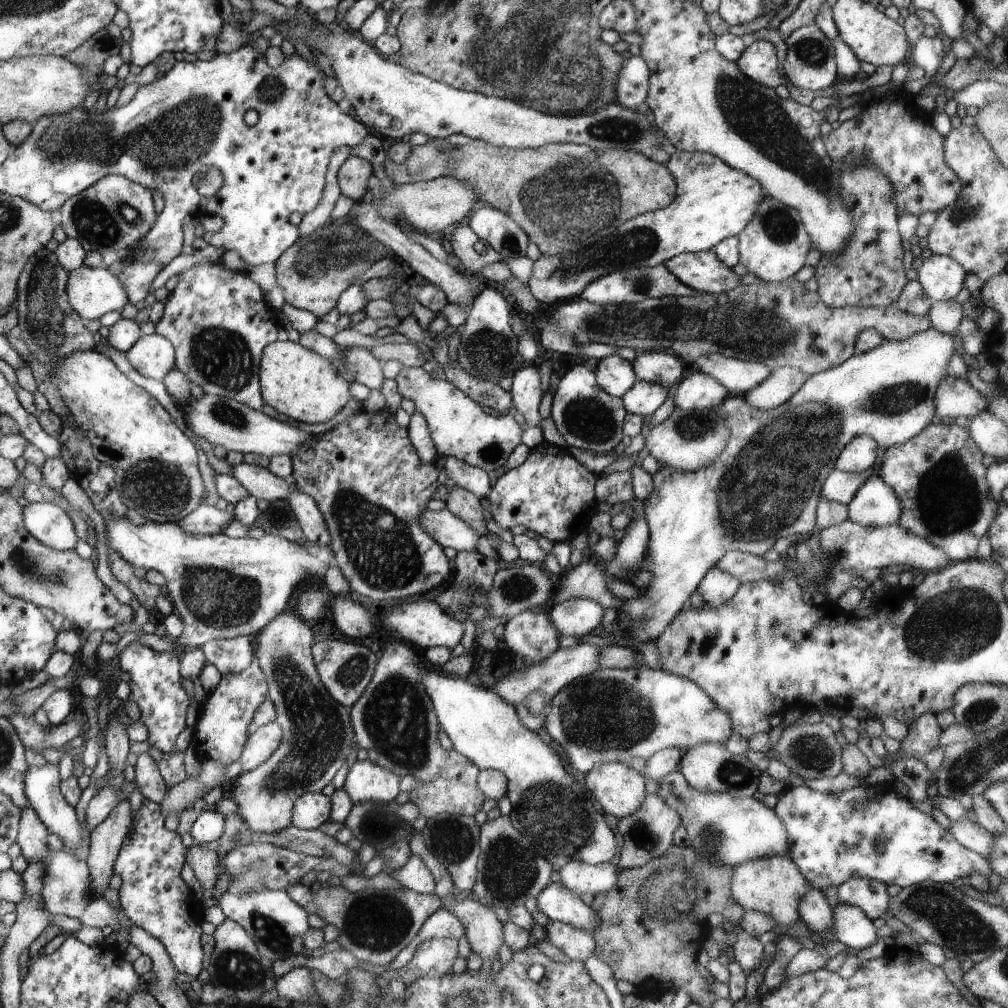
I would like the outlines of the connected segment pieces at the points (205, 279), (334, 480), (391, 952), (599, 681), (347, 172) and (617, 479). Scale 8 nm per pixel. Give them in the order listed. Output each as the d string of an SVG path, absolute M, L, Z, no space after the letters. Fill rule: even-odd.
M204 260L204 264L195 265L187 272L180 274L180 282L172 291L172 298L165 304L163 316L160 322L156 324L156 333L170 340L175 348L175 358L177 370L180 370L192 383L200 386L204 393L212 394L220 398L230 398L235 402L248 405L250 408L263 412L265 403L261 396L261 387L259 384L259 364L262 358L262 352L266 346L276 342L278 336L278 322L274 316L274 310L264 300L262 288L248 277L248 272L236 272L236 268L228 268L224 260Z
M386 409L380 410L380 412L362 410L360 414L352 416L348 422L338 424L336 428L332 428L332 430L328 430L324 434L316 434L316 436L320 436L319 443L308 443L307 447L300 447L298 451L294 451L291 454L293 465L292 480L295 481L297 491L308 494L318 502L319 509L322 510L322 514L326 518L327 528L331 532L329 548L335 554L333 564L340 568L351 590L362 596L372 598L372 600L404 600L404 598L426 594L441 586L442 582L446 582L446 578L452 572L450 560L444 556L444 552L442 552L443 546L424 530L422 520L419 518L420 510L424 508L424 504L430 500L430 496L437 492L437 466L434 466L434 463L427 464L420 459L412 442L409 440L407 428L398 424L395 416Z
M294 883L286 888L292 900L306 910L307 914L318 914L327 924L338 928L336 940L344 950L372 966L383 966L401 955L416 934L420 934L424 922L443 909L443 900L434 894L418 894L410 889L367 889L352 893L342 885L324 888L320 884L304 886Z
M644 666L628 670L611 670L608 667L599 668L592 675L578 678L571 684L568 684L568 686L550 700L550 704L552 709L547 712L547 720L545 721L543 733L551 738L561 750L565 752L565 756L568 756L569 764L572 764L573 769L579 772L580 775L588 773L593 767L597 767L603 763L611 763L612 761L621 761L626 764L631 761L632 758L642 758L646 761L664 749L679 749L683 753L686 753L688 750L694 749L703 743L725 745L725 743L731 739L731 735L734 732L731 717L728 715L728 712L725 712L715 701L712 701L711 698L704 693L704 690L700 688L699 685L696 685L694 681L687 680L686 677L665 672L663 669L654 671L652 668L645 668Z
M351 155L340 166L337 182L342 195L361 202L374 183L372 164L360 156Z
M631 470L621 473L612 473L601 477L596 482L596 499L600 503L616 505L627 503L635 499L631 486Z

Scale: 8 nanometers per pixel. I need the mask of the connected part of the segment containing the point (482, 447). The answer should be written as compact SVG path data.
M403 367L395 380L402 398L414 402L416 412L424 416L440 457L456 458L493 475L500 466L505 466L510 452L520 444L522 426L518 426L511 415L490 416L482 410L482 405L472 401L455 385L445 379L432 378L422 367Z

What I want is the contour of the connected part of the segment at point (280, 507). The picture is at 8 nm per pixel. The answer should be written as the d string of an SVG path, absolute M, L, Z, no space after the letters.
M287 501L271 502L268 510L258 516L253 527L261 527L268 535L272 534L290 541L305 538Z

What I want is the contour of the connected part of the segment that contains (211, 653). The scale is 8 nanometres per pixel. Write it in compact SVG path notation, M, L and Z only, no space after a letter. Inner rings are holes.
M252 636L212 640L199 650L202 650L205 662L215 666L222 676L243 672L256 658Z

